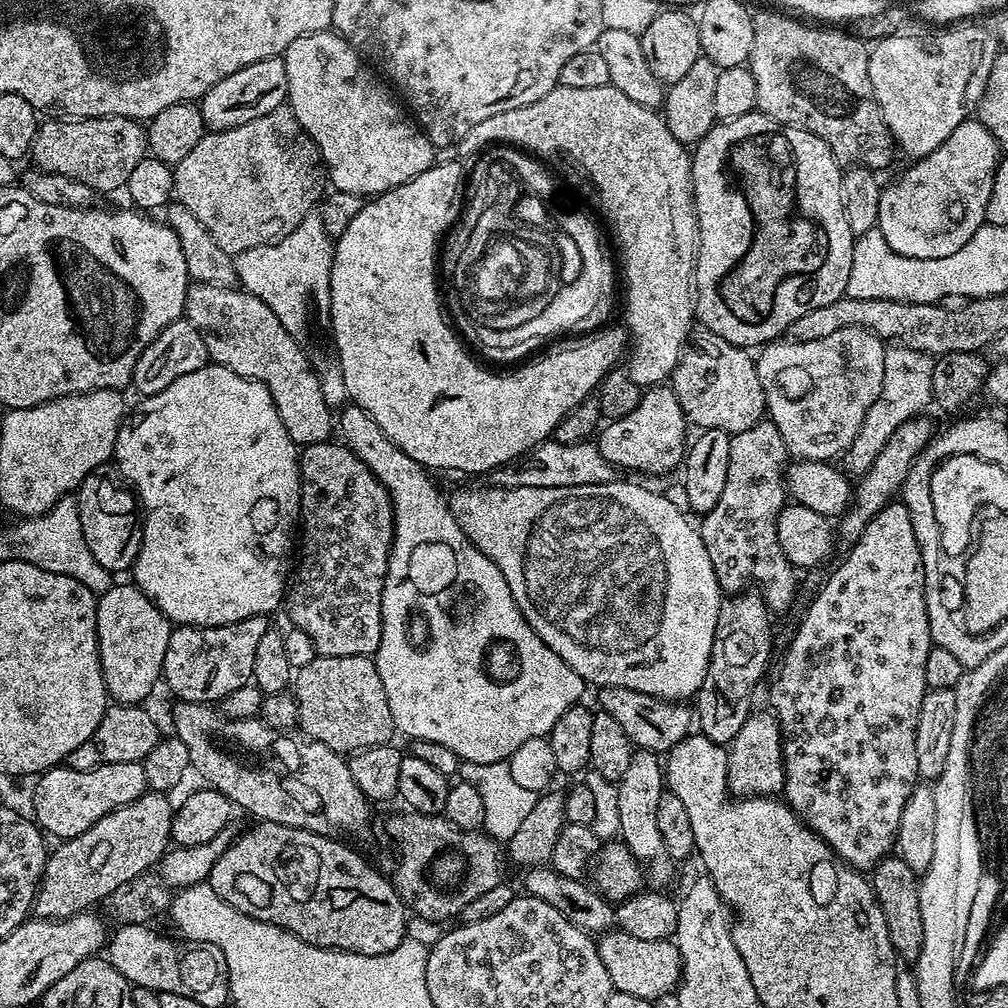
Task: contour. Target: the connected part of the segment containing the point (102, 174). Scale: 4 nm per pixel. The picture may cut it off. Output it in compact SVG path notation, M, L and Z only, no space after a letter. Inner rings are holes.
M103 116L89 120L69 120L67 118L48 118L37 127L36 137L32 143L30 160L35 167L50 174L62 174L62 178L74 178L74 182L86 182L93 193L116 192L125 187L138 162L148 155L148 133L139 120L125 116Z

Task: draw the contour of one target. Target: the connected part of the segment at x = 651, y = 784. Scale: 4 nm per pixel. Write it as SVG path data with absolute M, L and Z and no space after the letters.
M633 751L630 766L626 766L626 774L622 774L616 788L621 823L619 839L630 850L630 854L634 854L634 858L639 860L646 869L647 883L656 890L667 889L666 886L671 882L677 865L662 846L662 834L658 831L658 822L656 821L658 798L666 790L666 772L662 767L661 757L654 752Z

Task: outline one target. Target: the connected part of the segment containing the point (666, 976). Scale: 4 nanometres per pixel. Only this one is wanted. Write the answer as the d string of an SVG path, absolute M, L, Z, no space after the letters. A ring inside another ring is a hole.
M613 930L599 937L598 947L602 966L606 966L606 974L610 974L610 982L617 992L656 1002L659 996L666 995L668 991L671 993L680 983L680 951L672 940L646 942L646 938L634 938Z

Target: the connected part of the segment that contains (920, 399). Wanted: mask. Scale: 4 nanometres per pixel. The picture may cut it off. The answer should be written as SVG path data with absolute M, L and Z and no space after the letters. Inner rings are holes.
M892 346L885 351L882 390L866 412L866 418L863 419L863 424L846 453L846 461L848 460L851 470L855 473L853 475L861 476L873 465L879 451L886 446L898 426L926 410L924 408L932 400L934 364L933 357L909 348Z

